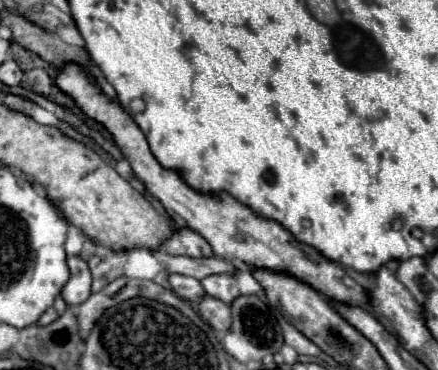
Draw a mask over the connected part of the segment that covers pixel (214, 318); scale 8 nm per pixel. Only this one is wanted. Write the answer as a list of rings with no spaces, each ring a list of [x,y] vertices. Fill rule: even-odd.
[[[205,295],[197,305],[195,305],[197,313],[219,333],[229,331],[231,327],[231,309],[229,305],[225,305],[219,299],[213,299],[209,295]]]

